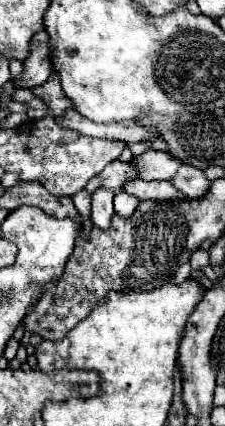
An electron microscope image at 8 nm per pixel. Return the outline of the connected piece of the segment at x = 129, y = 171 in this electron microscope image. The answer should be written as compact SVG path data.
M115 160L111 164L107 164L103 168L101 174L97 174L93 180L87 182L87 188L85 192L89 196L93 196L93 192L97 188L109 188L113 194L121 192L123 186L129 182L129 180L137 180L137 168L133 168L133 162L121 162L121 160Z

